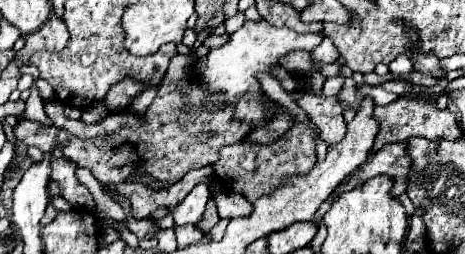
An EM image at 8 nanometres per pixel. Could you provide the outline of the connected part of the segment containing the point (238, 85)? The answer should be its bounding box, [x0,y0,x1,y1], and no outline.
[196,20,322,128]

